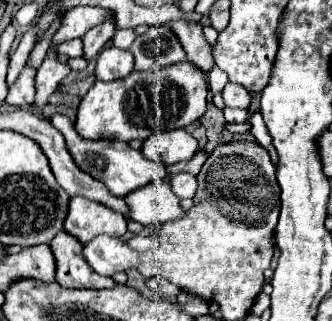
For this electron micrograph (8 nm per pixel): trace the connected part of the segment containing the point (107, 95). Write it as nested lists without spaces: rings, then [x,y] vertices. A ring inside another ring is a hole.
[[[182,61],[158,71],[132,71],[128,77],[112,83],[96,81],[82,97],[76,115],[76,131],[84,139],[148,139],[160,131],[172,131],[196,123],[206,113],[206,75]]]

